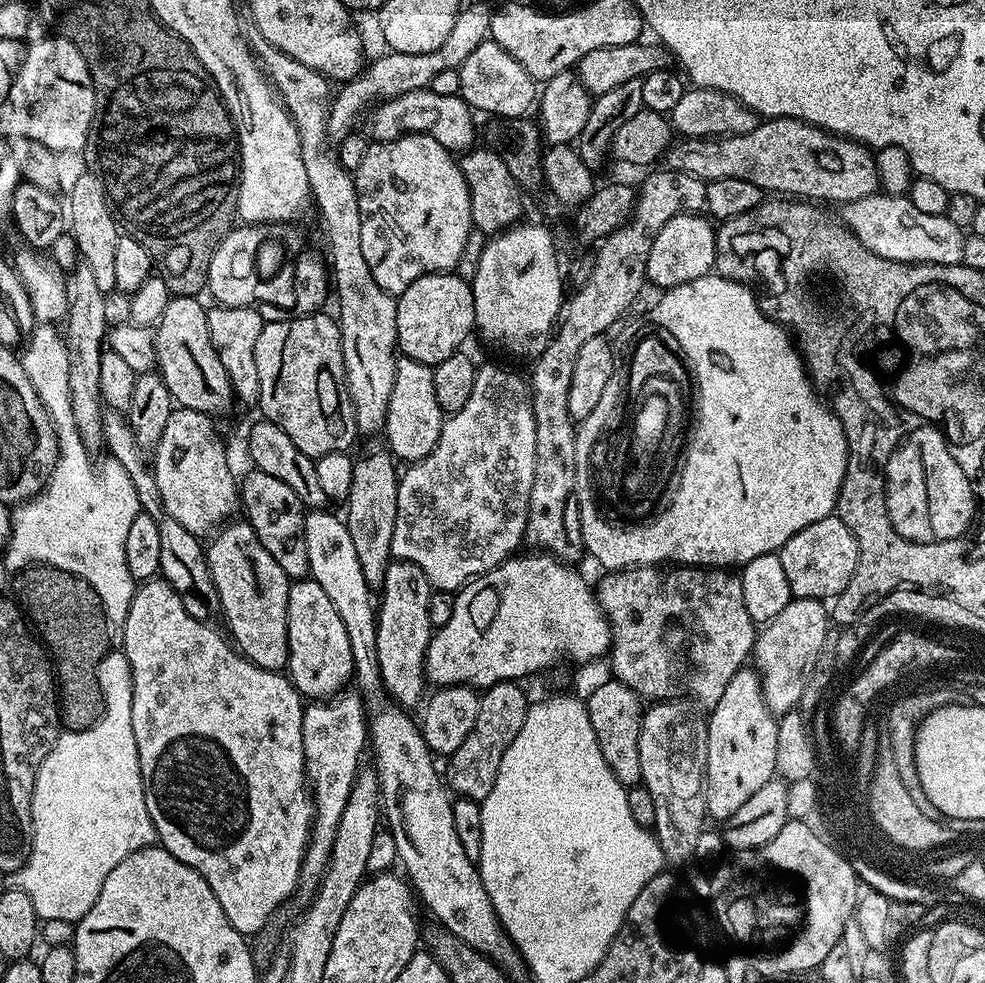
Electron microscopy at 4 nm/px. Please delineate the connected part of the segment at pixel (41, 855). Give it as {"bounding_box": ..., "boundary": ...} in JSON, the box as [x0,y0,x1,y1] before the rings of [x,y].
{"bounding_box":[18,650,157,922],"boundary":[[[112,650],[107,656],[98,662],[98,686],[102,686],[102,698],[104,699],[104,715],[94,726],[90,726],[81,732],[61,731],[56,745],[50,750],[50,754],[42,762],[42,766],[36,771],[36,785],[32,791],[32,852],[28,856],[28,863],[18,873],[19,887],[26,894],[30,894],[30,902],[34,902],[34,910],[41,921],[50,919],[66,919],[79,922],[84,915],[94,906],[98,894],[102,890],[102,882],[130,854],[134,854],[140,848],[150,848],[157,843],[156,827],[150,822],[150,816],[146,810],[146,798],[144,797],[144,779],[140,773],[138,762],[138,746],[134,742],[134,726],[132,725],[132,671],[130,662],[124,657],[123,651]]]}

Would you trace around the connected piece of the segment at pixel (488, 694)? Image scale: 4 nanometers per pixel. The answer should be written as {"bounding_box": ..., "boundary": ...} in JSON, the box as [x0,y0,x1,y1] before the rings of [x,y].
{"bounding_box":[446,682,530,802],"boundary":[[[516,682],[496,684],[480,696],[480,709],[478,718],[474,718],[474,730],[466,734],[462,746],[458,746],[458,750],[454,750],[454,754],[446,760],[446,784],[457,797],[482,802],[490,790],[494,790],[494,778],[498,778],[502,754],[506,754],[510,742],[514,742],[518,730],[522,730],[522,722],[528,717],[530,700],[524,697],[520,687]]]}

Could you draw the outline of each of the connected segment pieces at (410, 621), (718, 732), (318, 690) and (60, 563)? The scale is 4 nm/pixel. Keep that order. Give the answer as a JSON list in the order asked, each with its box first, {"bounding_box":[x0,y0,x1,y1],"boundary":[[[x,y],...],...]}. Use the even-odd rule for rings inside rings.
[{"bounding_box":[376,558,434,706],"boundary":[[[399,558],[389,563],[382,589],[384,598],[381,602],[379,599],[378,602],[376,657],[380,663],[382,683],[387,693],[404,706],[412,706],[408,704],[416,703],[419,705],[425,695],[424,654],[434,631],[428,622],[426,593],[429,588],[429,582],[417,564]],[[420,695],[422,695],[421,700]]]},{"bounding_box":[704,667,778,822],"boundary":[[[751,667],[740,669],[726,694],[707,717],[708,765],[704,771],[704,810],[723,822],[735,814],[754,794],[777,775],[775,754],[778,747],[777,717],[764,705],[760,677]]]},{"bounding_box":[286,578,356,702],"boundary":[[[311,578],[293,583],[288,589],[286,669],[292,685],[301,697],[312,702],[324,702],[343,693],[343,688],[348,683],[353,683],[355,671],[356,663],[350,650],[350,637],[346,635],[346,626],[342,626],[342,618],[338,618],[338,610],[334,610],[334,602],[330,602],[326,590],[322,590],[322,586],[318,586],[318,582]]]},{"bounding_box":[4,460,142,646],"boundary":[[[112,460],[99,473],[93,472],[84,484],[76,488],[56,488],[56,475],[49,477],[47,486],[32,500],[19,505],[11,515],[12,533],[4,556],[5,568],[11,574],[24,571],[30,565],[65,568],[88,583],[103,604],[107,616],[109,641],[116,646],[123,645],[125,618],[139,583],[132,579],[129,566],[126,564],[126,537],[134,518],[142,510],[142,500],[131,476],[119,462]]]}]

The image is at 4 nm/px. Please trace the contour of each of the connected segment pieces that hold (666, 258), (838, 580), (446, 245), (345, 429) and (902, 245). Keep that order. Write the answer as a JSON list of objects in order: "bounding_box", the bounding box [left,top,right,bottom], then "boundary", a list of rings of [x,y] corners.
[{"bounding_box":[647,214,716,290],"boundary":[[[681,214],[672,216],[652,239],[647,283],[649,285],[657,284],[660,290],[667,290],[709,275],[716,266],[716,253],[716,228],[707,215]]]},{"bounding_box":[778,514,860,601],"boundary":[[[833,514],[798,530],[783,544],[778,553],[793,597],[798,600],[831,601],[854,578],[860,547],[854,534]]]},{"bounding_box":[354,134,474,298],"boundary":[[[401,134],[391,140],[369,143],[362,166],[354,173],[358,206],[362,218],[362,254],[374,282],[399,298],[406,286],[430,272],[448,272],[465,259],[468,235],[474,232],[472,194],[457,157],[434,138]]]},{"bounding_box":[254,315,358,458],"boundary":[[[293,315],[291,318],[267,321],[254,346],[260,387],[258,407],[264,411],[261,412],[263,419],[286,430],[286,434],[290,434],[290,442],[294,442],[302,454],[313,458],[331,452],[348,452],[351,444],[358,440],[352,399],[348,393],[348,371],[344,365],[340,326],[333,317],[331,320],[324,315]]]},{"bounding_box":[843,194,966,264],"boundary":[[[873,194],[870,196],[863,196],[857,200],[847,201],[843,205],[844,208],[844,220],[849,233],[857,237],[860,240],[860,247],[865,252],[873,252],[873,254],[882,260],[893,260],[899,264],[959,264],[962,260],[964,252],[964,242],[966,239],[965,233],[958,226],[954,226],[954,222],[948,220],[947,215],[935,216],[934,214],[922,214],[922,210],[918,210],[913,204],[908,201],[907,195],[891,195],[891,194]]]}]

